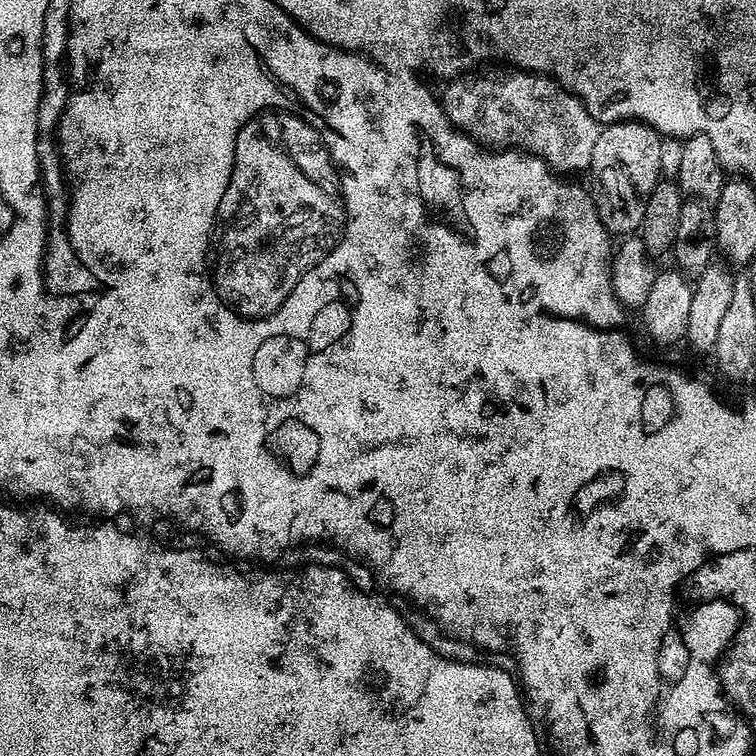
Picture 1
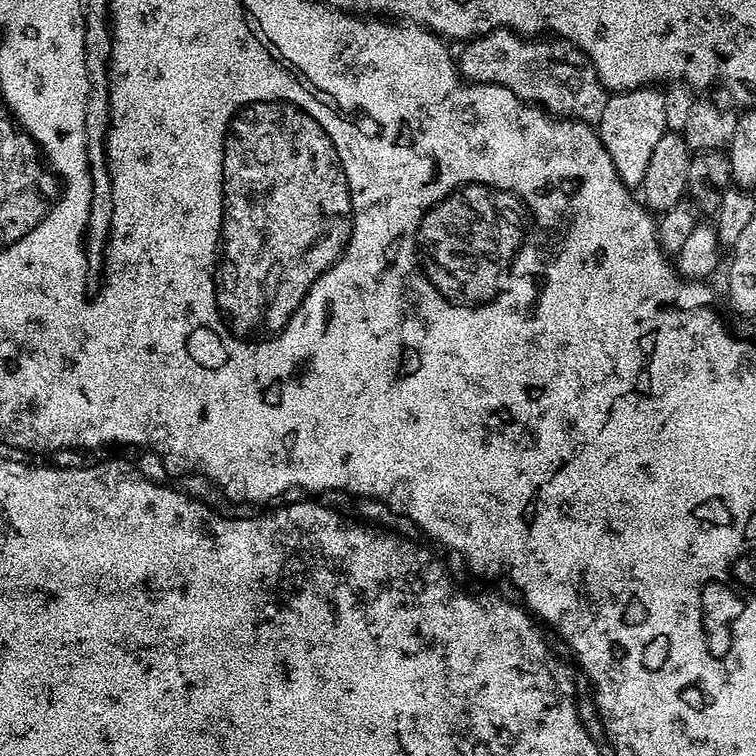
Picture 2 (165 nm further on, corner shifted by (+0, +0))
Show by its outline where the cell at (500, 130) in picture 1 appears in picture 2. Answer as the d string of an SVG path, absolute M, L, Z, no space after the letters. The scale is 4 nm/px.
M495 28L467 41L458 52L458 71L474 84L500 84L520 100L535 104L557 118L599 125L609 91L598 78L590 58L559 38L529 38L509 28Z

